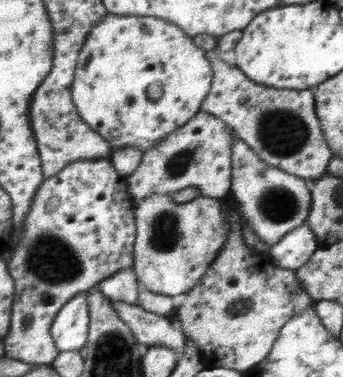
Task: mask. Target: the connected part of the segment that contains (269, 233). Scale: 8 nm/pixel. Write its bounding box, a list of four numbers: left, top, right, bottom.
[225,135,311,246]

